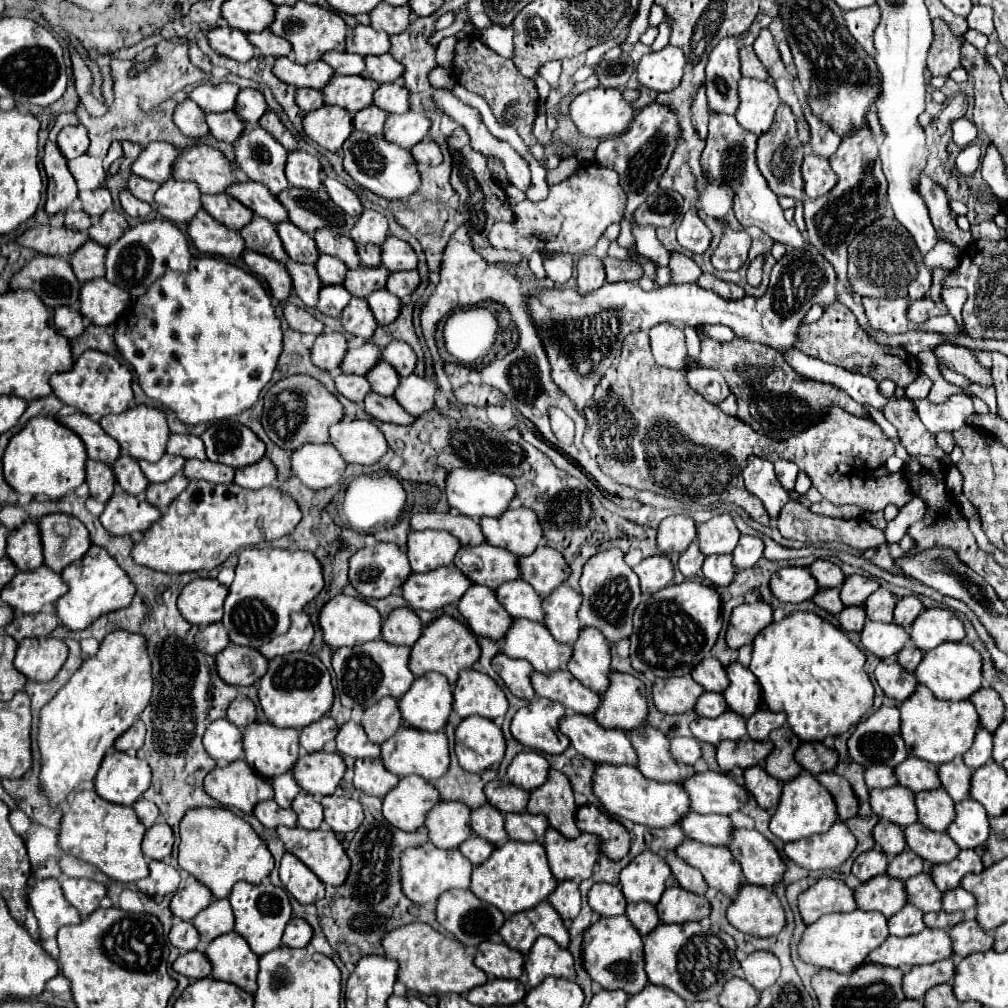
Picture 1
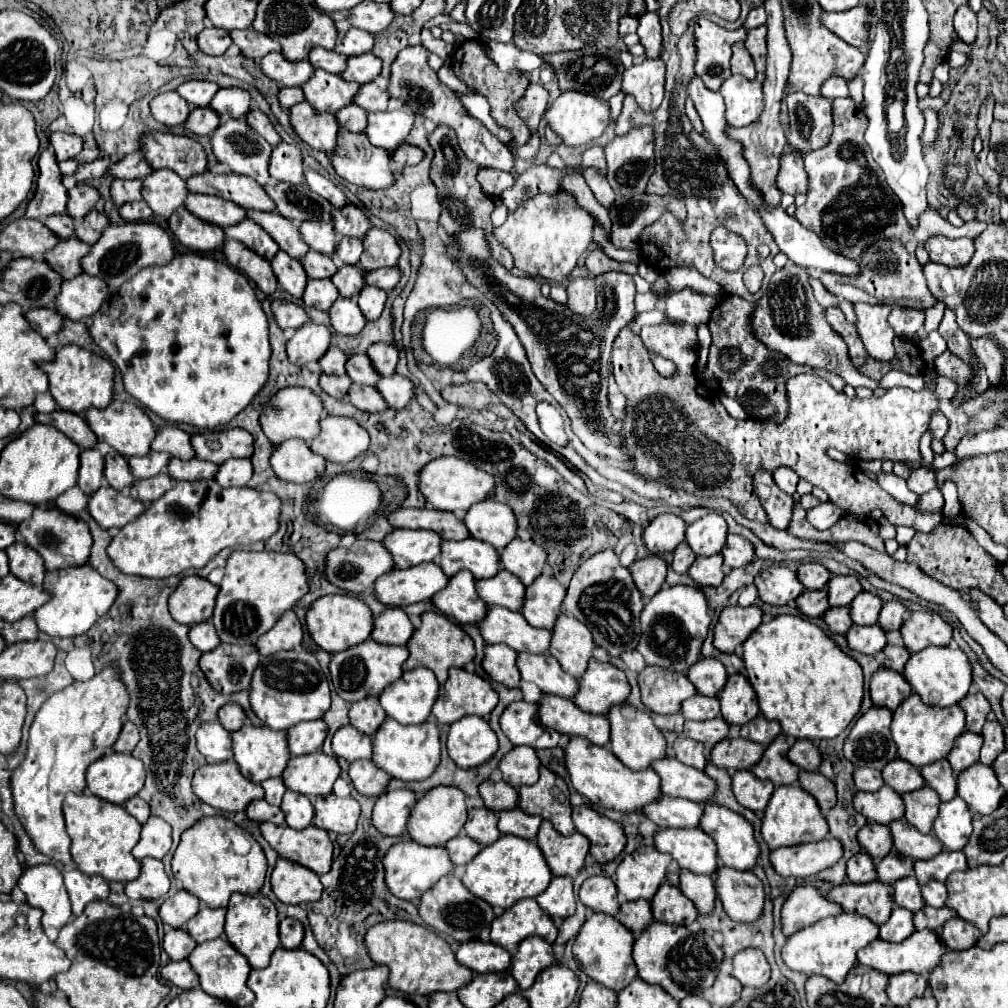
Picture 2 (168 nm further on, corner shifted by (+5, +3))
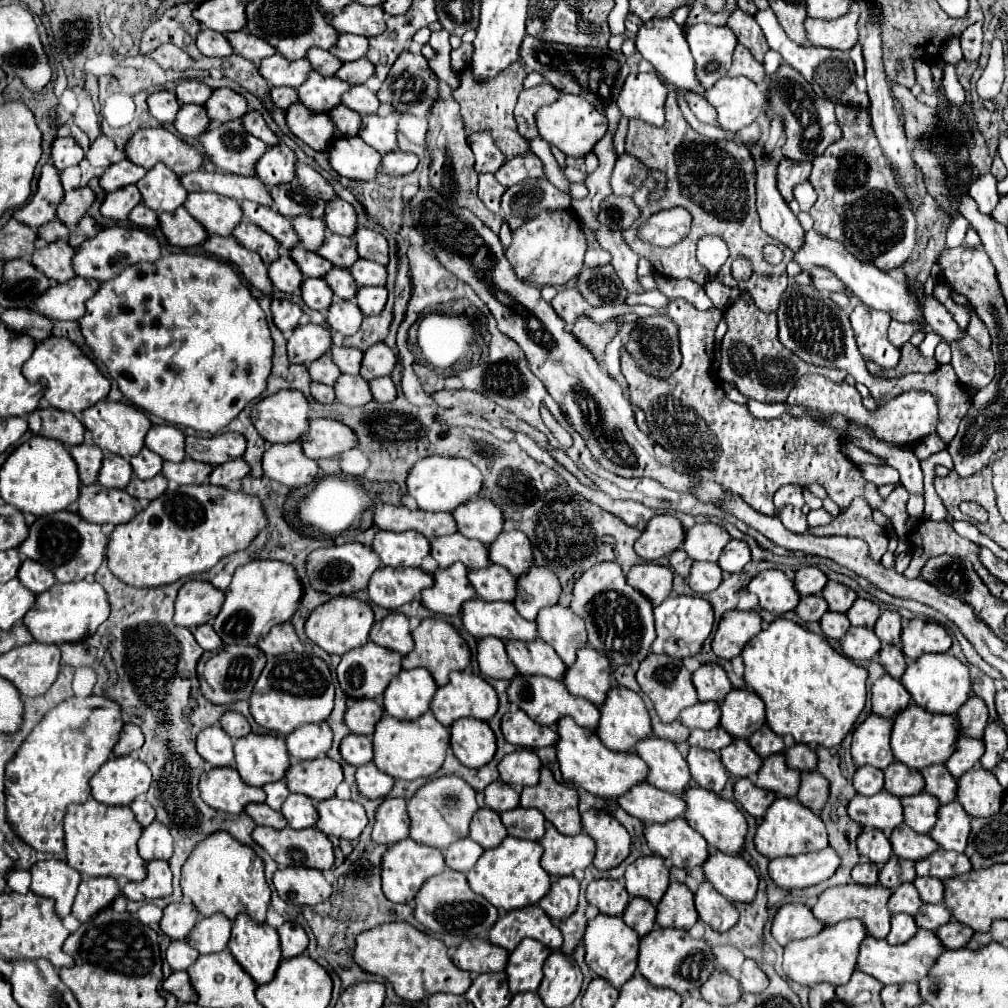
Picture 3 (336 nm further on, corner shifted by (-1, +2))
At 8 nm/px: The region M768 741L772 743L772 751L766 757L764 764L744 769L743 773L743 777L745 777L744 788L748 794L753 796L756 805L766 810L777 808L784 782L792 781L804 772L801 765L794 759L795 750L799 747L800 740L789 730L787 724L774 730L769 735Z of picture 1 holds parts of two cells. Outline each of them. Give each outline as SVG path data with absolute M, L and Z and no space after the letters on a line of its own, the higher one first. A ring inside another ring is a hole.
M787 724L774 730L769 735L768 741L772 743L772 751L766 757L763 766L771 778L789 782L804 772L801 765L794 759L800 740L789 730Z
M763 765L744 769L744 788L762 809L776 809L781 798L784 782L771 778Z

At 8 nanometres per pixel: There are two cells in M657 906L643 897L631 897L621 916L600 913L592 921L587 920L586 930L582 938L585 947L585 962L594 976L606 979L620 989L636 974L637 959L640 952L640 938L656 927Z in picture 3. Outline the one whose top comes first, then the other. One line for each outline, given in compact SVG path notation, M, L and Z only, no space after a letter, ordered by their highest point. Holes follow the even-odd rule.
M631 897L622 920L642 938L656 927L657 906L643 897Z
M600 913L592 921L587 920L586 930L582 938L585 947L585 962L594 976L606 979L610 984L620 989L630 978L636 974L637 959L640 952L640 936L626 925L621 916Z

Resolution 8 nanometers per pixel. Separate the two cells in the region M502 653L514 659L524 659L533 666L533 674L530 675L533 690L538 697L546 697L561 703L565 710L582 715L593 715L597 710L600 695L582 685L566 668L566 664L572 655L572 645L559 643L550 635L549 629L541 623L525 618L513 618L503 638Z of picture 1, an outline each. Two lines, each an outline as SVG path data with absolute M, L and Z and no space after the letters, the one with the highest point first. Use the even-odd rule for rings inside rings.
M513 618L513 622L511 622L503 638L502 649L502 653L507 657L529 661L533 669L540 673L566 668L570 655L572 655L572 645L559 643L555 640L550 635L549 629L544 627L543 621L539 623L525 618Z
M567 668L530 675L533 690L538 697L546 697L561 703L565 710L582 715L593 715L597 710L600 695L582 685Z

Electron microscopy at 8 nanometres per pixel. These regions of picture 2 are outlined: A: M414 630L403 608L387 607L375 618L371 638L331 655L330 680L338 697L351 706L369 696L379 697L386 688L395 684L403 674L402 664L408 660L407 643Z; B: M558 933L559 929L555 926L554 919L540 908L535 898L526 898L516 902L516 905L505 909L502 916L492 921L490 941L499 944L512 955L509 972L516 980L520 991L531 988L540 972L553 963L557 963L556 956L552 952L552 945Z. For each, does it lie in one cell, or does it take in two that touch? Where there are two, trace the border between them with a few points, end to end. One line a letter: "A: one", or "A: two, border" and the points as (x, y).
A: two, border (370, 639), (375, 639), (381, 643), (406, 645)
B: two, border (552, 944), (539, 935), (528, 935), (517, 946), (512, 956)

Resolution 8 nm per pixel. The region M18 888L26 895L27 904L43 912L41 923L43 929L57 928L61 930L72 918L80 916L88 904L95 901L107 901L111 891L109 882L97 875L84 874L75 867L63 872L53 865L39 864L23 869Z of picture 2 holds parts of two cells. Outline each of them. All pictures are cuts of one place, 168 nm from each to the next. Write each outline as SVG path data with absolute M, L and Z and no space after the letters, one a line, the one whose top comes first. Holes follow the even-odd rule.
M47 864L25 868L17 886L26 895L27 904L43 912L43 929L61 930L72 920L71 903L64 887L62 869Z
M75 867L63 872L64 887L71 903L73 918L80 916L88 904L107 901L111 891L109 882L97 875L84 874Z

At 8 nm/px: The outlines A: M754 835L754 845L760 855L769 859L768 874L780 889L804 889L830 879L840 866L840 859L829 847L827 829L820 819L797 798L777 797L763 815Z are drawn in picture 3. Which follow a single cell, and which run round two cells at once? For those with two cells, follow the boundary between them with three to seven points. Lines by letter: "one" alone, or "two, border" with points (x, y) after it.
A: two, border (828, 846), (819, 850), (780, 856), (769, 860)

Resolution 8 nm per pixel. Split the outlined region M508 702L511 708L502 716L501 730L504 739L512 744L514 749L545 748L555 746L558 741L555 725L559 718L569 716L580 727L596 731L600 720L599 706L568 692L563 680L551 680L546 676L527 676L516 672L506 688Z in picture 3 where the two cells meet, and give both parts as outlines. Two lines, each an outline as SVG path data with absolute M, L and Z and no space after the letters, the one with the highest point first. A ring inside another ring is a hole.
M516 672L507 685L506 693L511 705L522 709L530 719L537 721L539 725L555 726L559 718L569 716L582 728L595 732L598 727L599 706L592 704L584 697L572 695L564 686L563 680L551 680L546 676L527 676Z
M515 705L502 716L501 730L504 739L512 744L514 749L535 750L555 746L559 738L555 726L539 725Z

